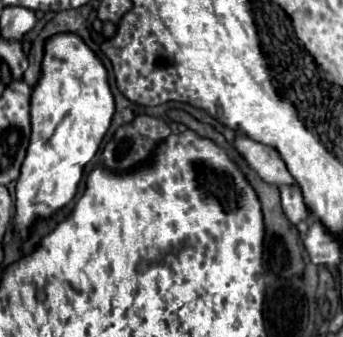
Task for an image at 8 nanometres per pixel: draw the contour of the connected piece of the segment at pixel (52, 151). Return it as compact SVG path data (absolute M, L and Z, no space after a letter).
M60 33L46 41L42 61L42 77L32 89L32 137L26 159L16 183L16 233L22 241L28 239L30 227L40 219L50 219L58 209L68 205L78 191L86 163L98 153L98 147L110 127L114 115L114 97L108 87L108 75L102 61L72 33Z

